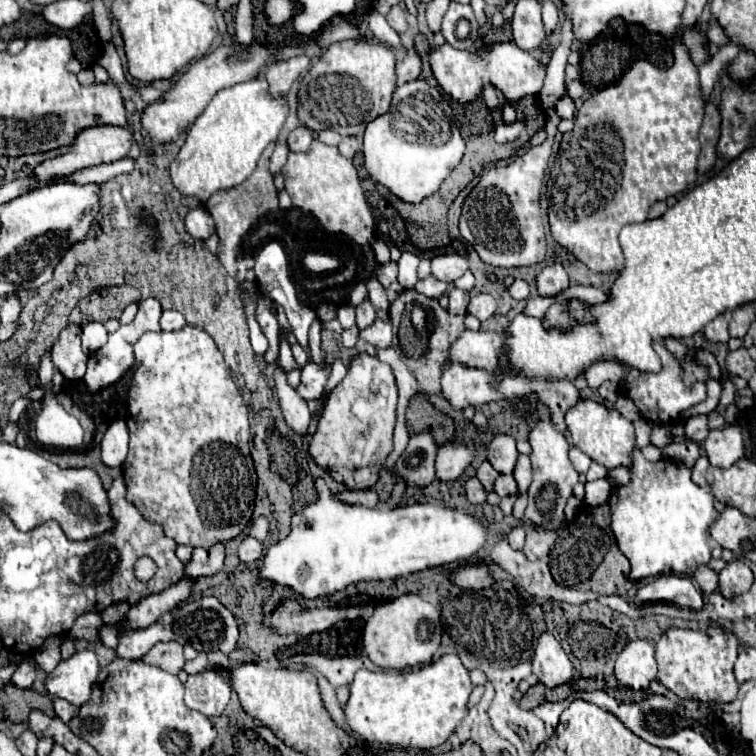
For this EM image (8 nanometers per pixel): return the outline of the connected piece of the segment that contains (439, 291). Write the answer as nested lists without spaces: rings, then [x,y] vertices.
[[[428,276],[428,278],[424,278],[424,280],[418,280],[418,284],[416,284],[414,288],[416,288],[418,292],[422,292],[424,296],[436,298],[436,300],[438,300],[442,294],[448,292],[448,284],[436,280],[434,276]]]

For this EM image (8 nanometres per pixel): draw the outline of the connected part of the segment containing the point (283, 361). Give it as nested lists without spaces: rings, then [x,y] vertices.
[[[282,340],[282,344],[280,344],[280,366],[284,368],[286,372],[290,372],[290,370],[296,368],[296,362],[294,362],[294,358],[292,358],[292,352],[290,352],[290,346],[288,346],[286,340]]]

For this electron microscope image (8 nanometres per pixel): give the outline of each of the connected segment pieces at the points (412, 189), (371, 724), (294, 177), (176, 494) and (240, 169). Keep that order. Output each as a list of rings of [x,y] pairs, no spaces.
[[[414,80],[414,82],[406,82],[404,86],[398,86],[394,90],[390,110],[366,124],[364,166],[374,182],[384,184],[392,194],[396,194],[404,202],[416,204],[422,202],[426,196],[434,194],[440,188],[442,180],[460,164],[462,156],[464,156],[464,140],[454,122],[452,108],[442,98],[440,90],[424,80]]]
[[[452,654],[414,670],[358,670],[350,684],[344,716],[352,732],[368,742],[432,750],[444,744],[466,716],[466,702],[472,688],[468,670]]]
[[[314,140],[310,152],[290,152],[288,162],[282,168],[286,180],[286,192],[296,208],[312,212],[320,224],[330,232],[350,236],[356,244],[370,244],[374,236],[374,216],[364,198],[356,168],[352,160],[344,158],[336,146],[328,146]]]
[[[184,326],[176,332],[146,332],[136,344],[134,344],[134,376],[128,390],[128,430],[130,430],[130,452],[126,462],[122,464],[124,482],[128,488],[128,500],[146,516],[150,522],[158,522],[164,528],[164,534],[170,536],[176,544],[186,546],[214,546],[218,542],[228,542],[236,538],[244,526],[252,518],[254,510],[254,496],[256,496],[256,470],[250,458],[250,424],[248,424],[248,406],[242,400],[242,394],[234,380],[230,378],[222,354],[214,346],[214,340],[196,326]]]
[[[258,76],[250,82],[240,82],[230,88],[218,90],[216,96],[210,100],[206,110],[196,118],[196,122],[188,128],[186,142],[180,148],[178,156],[170,164],[170,178],[176,190],[182,196],[196,196],[200,202],[206,202],[218,190],[228,190],[244,182],[256,168],[256,162],[264,148],[278,138],[278,132],[286,120],[286,98],[270,98],[268,96],[268,82],[264,76]]]

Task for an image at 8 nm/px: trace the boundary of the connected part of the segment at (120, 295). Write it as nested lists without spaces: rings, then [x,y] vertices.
[[[110,286],[100,288],[82,298],[70,312],[68,322],[86,326],[88,322],[106,322],[108,318],[120,318],[124,308],[132,302],[140,302],[140,292],[134,286]]]

